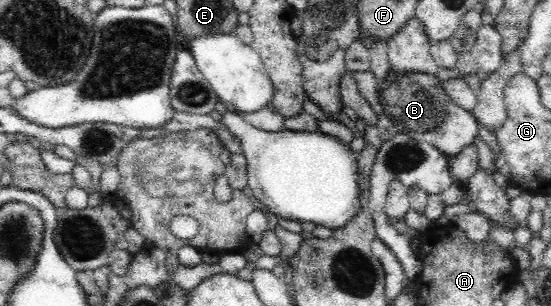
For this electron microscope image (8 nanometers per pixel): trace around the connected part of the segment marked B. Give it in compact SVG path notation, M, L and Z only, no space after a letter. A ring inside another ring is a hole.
M390 68L388 76L378 82L378 100L382 104L383 114L394 124L398 133L428 142L449 158L460 154L460 150L466 146L474 145L479 125L471 112L460 108L441 84L434 75L404 73L398 77Z

